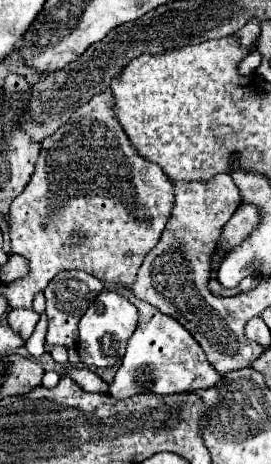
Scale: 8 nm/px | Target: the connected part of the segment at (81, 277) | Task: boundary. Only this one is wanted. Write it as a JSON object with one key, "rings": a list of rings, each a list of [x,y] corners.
{"rings":[[[62,271],[58,273],[50,285],[44,289],[46,293],[46,315],[48,315],[48,335],[46,335],[46,353],[50,353],[54,347],[76,347],[78,343],[78,321],[90,307],[90,303],[98,297],[98,293],[104,291],[102,281],[98,281],[94,275],[84,271]]]}

